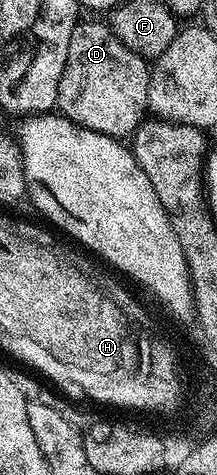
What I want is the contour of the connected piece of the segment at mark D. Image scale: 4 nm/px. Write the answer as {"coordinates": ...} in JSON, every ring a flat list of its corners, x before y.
{"coordinates":[[78,22,71,34,71,50,67,50,67,66,63,66,63,78,59,78,59,98,57,108,60,115,87,130,107,134,114,138,129,138,147,116,149,106,150,65,139,54,127,50,123,42,108,23,85,24]]}

